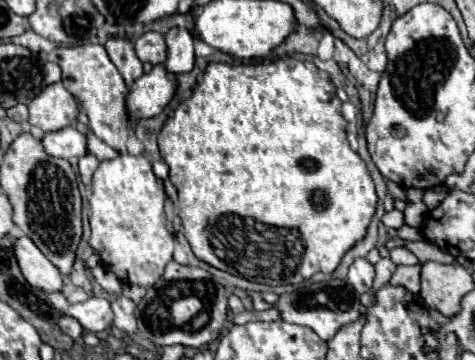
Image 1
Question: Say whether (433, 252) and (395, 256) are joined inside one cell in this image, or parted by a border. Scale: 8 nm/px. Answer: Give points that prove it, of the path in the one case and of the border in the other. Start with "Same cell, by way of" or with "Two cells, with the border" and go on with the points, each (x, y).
Two cells, with the border (389, 251), (397, 247), (407, 248), (418, 258), (419, 263)

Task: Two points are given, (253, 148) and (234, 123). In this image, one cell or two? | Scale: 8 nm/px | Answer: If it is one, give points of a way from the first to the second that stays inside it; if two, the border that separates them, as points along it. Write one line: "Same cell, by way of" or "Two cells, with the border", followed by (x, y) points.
Same cell, by way of (243, 137)

